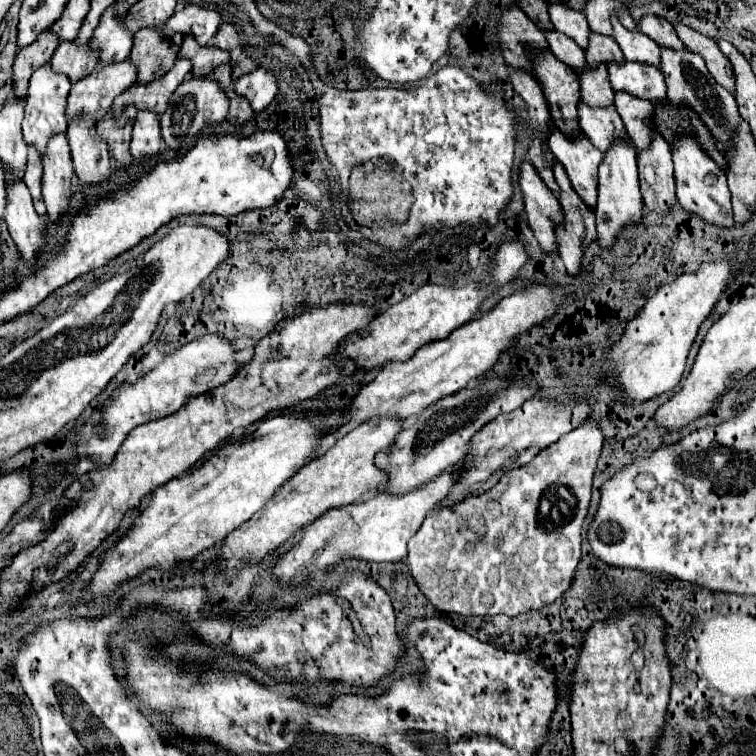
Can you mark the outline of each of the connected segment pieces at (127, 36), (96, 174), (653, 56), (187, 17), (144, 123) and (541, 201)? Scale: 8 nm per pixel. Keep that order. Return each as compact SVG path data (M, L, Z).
M113 5L101 15L101 21L87 43L89 49L95 49L99 63L119 63L125 61L131 53L133 33L129 33L123 21L113 13Z
M73 121L67 129L75 177L81 185L99 185L109 179L111 163L107 145L97 141L95 125L91 121Z
M613 15L613 37L619 43L619 47L625 55L625 61L647 63L647 65L661 69L661 49L659 49L659 45L639 31L633 31L633 33L627 31L615 15Z
M187 5L181 11L177 11L161 29L163 37L171 37L175 33L191 35L199 45L207 45L211 37L217 33L219 27L219 13L207 7Z
M139 111L133 123L133 139L131 139L131 155L135 161L145 157L155 157L163 149L159 117L149 111Z
M525 161L521 165L521 191L525 195L525 213L541 249L545 253L557 251L555 227L563 225L563 211L557 197L547 189L537 171Z

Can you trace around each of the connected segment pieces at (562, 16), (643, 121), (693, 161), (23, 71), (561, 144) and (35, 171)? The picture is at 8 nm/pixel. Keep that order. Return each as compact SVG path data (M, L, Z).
M549 5L549 15L551 15L551 21L557 31L571 37L581 49L587 49L591 29L589 29L583 13L573 13L573 11L565 9L563 5Z
M615 93L615 109L621 115L625 129L633 141L633 145L641 151L647 149L651 143L655 129L653 123L653 115L655 115L655 107L649 101L637 99L637 97L629 97L627 93Z
M681 135L673 145L673 163L675 163L675 183L677 183L677 201L679 205L689 211L691 215L717 225L731 229L735 225L733 221L733 209L731 209L731 193L727 187L725 171L717 167L717 163L693 141L689 135Z
M45 31L45 33L41 33L41 37L37 37L37 41L33 45L19 49L19 53L15 57L15 65L13 65L15 97L25 97L25 89L27 89L31 73L51 59L57 45L59 45L57 37L53 37L51 31Z
M553 127L549 137L549 147L557 161L565 167L573 189L579 193L589 209L597 205L597 167L603 161L603 153L591 145L591 141L581 135L577 139L567 139L559 129Z
M29 147L29 161L27 161L27 169L25 169L23 183L25 183L25 185L27 185L27 189L31 191L31 197L33 197L35 211L37 211L41 217L47 217L45 203L43 203L43 197L41 197L41 177L43 177L41 155L37 153L37 149Z

